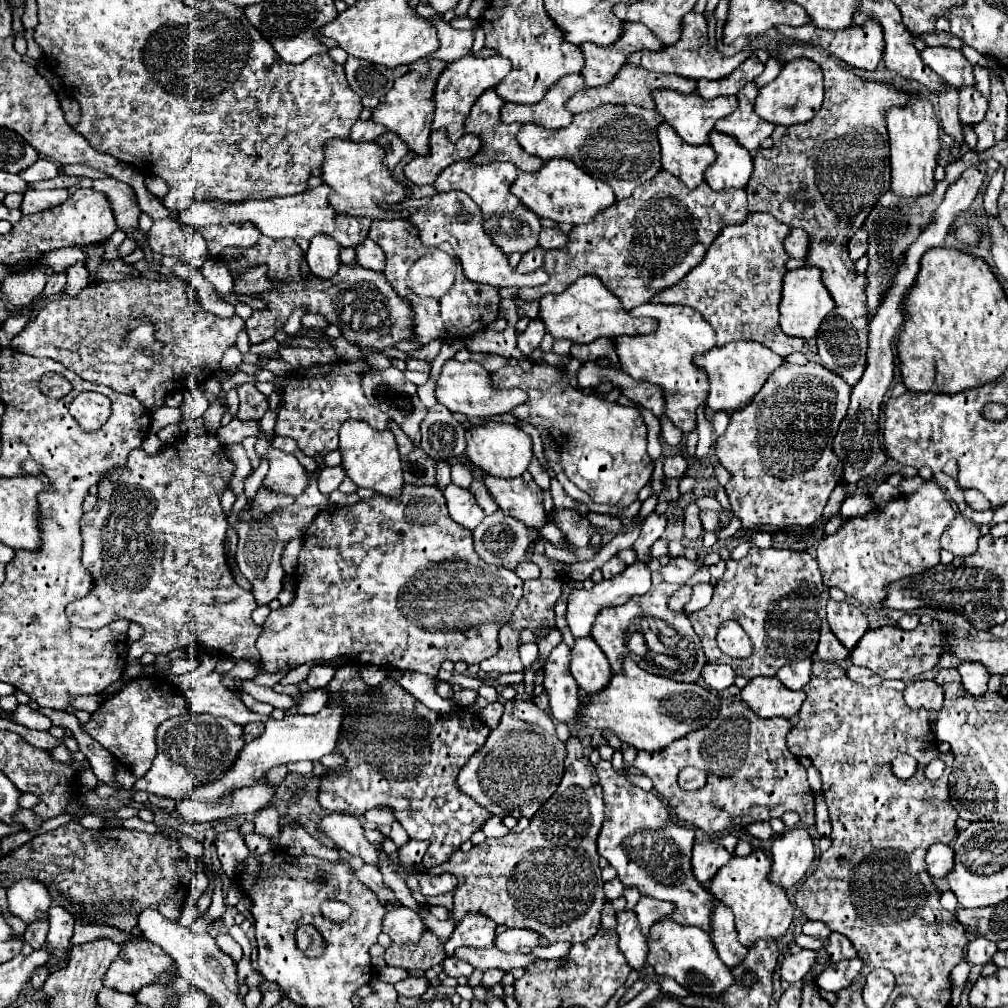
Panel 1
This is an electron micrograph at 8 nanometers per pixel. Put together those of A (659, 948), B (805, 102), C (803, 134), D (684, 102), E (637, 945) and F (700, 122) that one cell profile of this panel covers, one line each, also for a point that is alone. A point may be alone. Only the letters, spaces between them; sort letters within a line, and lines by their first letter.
A
B
C
D F
E

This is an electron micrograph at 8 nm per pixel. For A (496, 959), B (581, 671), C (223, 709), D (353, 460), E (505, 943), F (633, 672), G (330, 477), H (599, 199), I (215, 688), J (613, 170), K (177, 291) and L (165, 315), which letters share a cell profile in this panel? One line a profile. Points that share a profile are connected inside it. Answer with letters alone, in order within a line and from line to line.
A
B
C I
D
E
F
G
H
J
K L

